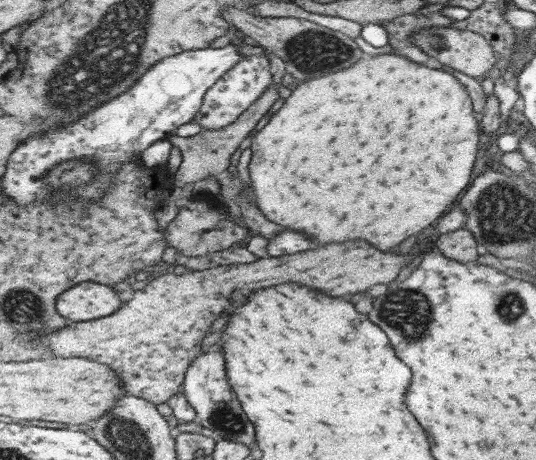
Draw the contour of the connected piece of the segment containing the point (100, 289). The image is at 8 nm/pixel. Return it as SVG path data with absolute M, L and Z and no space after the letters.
M98 282L78 284L73 290L67 290L57 302L57 308L69 323L111 316L122 305L119 294L112 286Z

